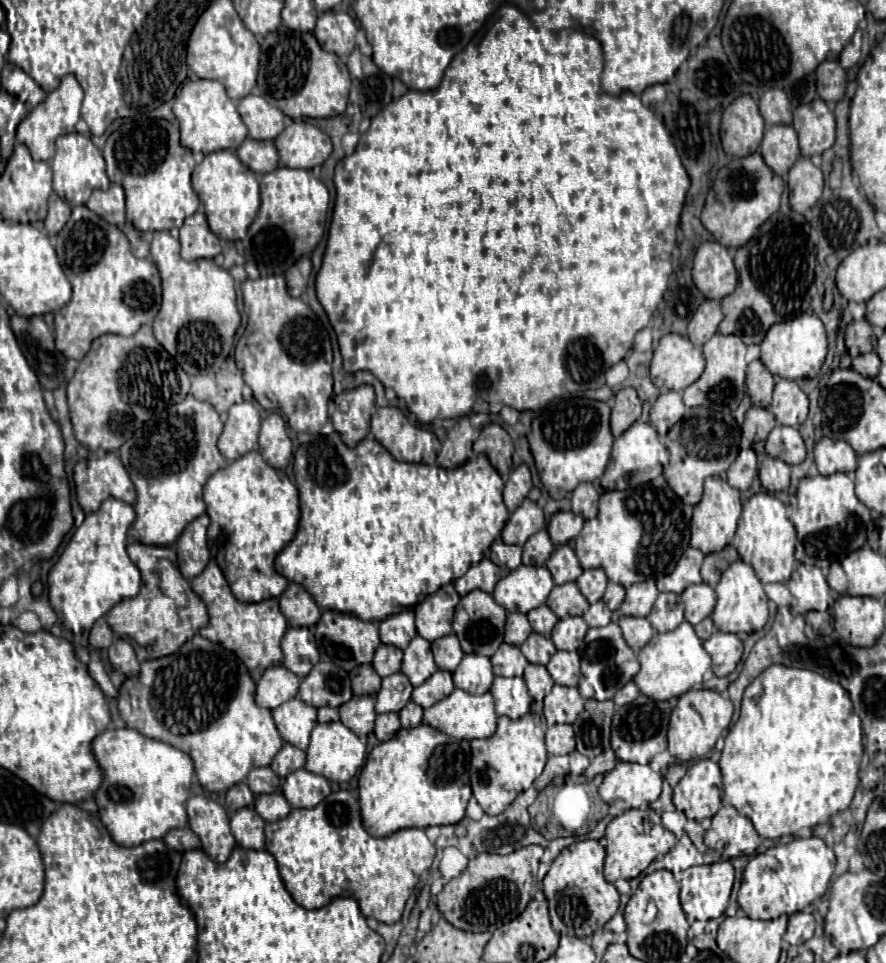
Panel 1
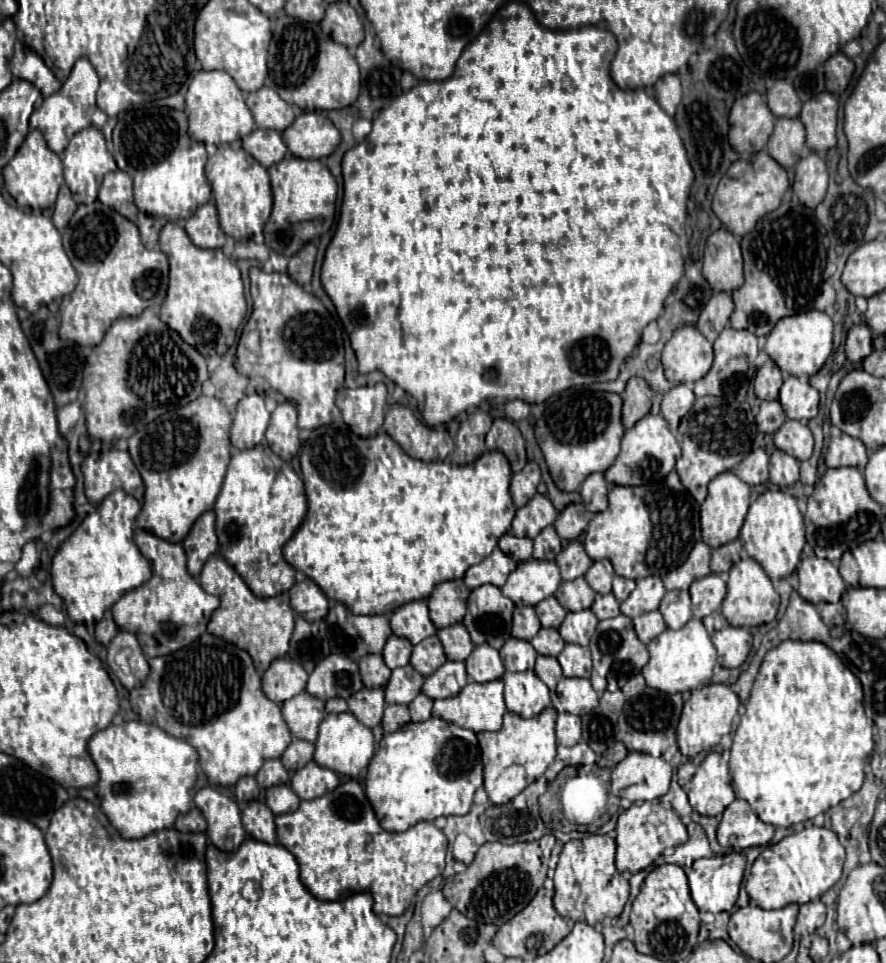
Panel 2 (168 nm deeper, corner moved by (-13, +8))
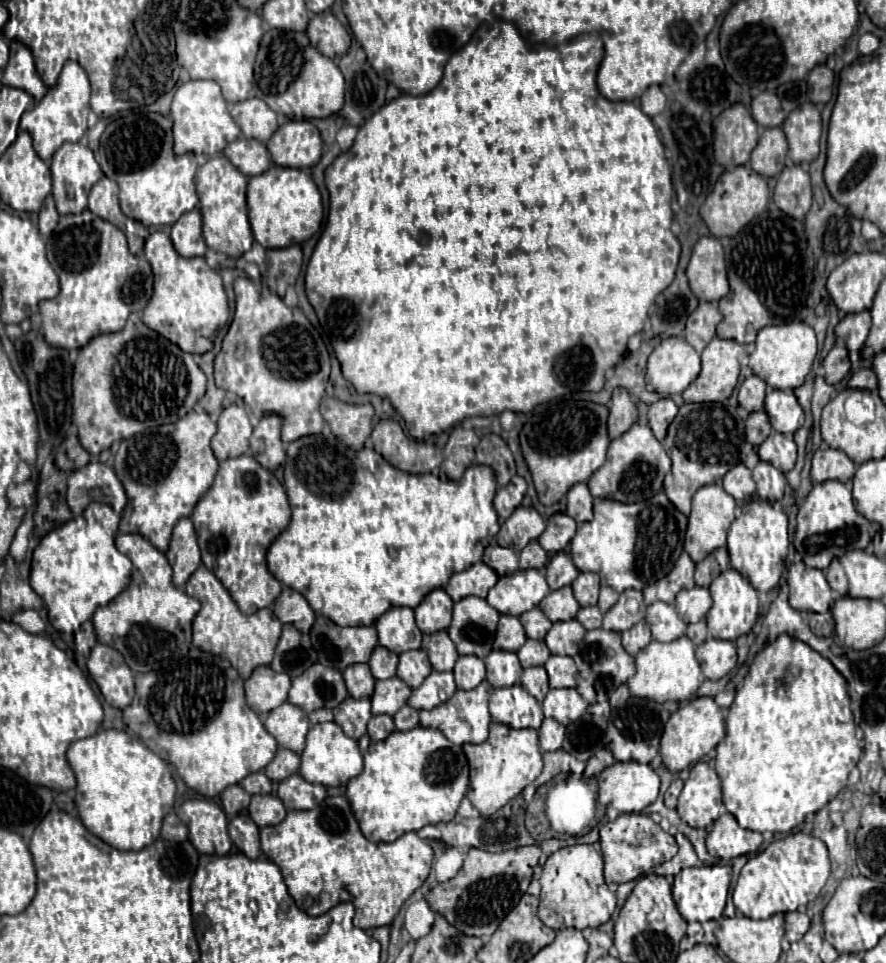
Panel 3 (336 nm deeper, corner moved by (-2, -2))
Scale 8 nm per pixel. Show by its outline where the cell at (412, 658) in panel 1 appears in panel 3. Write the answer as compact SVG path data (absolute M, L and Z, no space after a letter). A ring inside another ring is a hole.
M410 650L400 654L398 678L402 678L410 688L418 688L430 672L432 672L432 664L424 650Z

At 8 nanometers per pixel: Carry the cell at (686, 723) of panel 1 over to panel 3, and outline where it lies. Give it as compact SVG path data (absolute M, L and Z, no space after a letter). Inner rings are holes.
M694 698L686 704L682 704L666 722L662 744L660 744L660 756L664 766L670 772L680 772L688 768L690 764L698 762L702 756L706 756L716 744L724 738L724 716L722 708L714 702L714 698Z

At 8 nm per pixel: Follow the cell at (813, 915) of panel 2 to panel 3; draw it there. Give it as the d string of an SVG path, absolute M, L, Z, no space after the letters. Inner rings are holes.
M788 912L786 914L786 940L798 942L810 928L810 918L802 912Z

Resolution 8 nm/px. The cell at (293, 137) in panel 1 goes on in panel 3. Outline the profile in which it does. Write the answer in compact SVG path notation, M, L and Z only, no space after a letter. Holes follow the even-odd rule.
M290 120L268 140L272 160L284 168L312 168L322 156L322 138L310 120Z

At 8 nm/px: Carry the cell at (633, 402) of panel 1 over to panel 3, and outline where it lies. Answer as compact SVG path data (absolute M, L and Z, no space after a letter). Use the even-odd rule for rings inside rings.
M616 388L612 392L610 402L610 418L608 418L608 436L614 440L622 436L634 422L638 420L638 408L632 402L628 390Z

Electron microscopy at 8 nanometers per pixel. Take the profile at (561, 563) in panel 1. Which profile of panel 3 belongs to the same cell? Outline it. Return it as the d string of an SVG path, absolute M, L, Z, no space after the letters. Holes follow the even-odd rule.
M556 552L546 566L546 580L552 590L570 586L578 574L580 574L578 568L574 566L572 558L566 552Z

